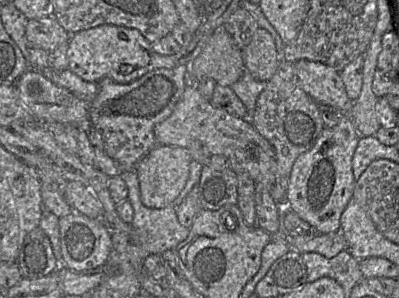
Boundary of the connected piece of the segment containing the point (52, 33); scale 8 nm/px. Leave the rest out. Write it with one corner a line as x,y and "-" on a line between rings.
54,17
28,20
25,40
29,48
42,49
49,55
70,35
59,25

